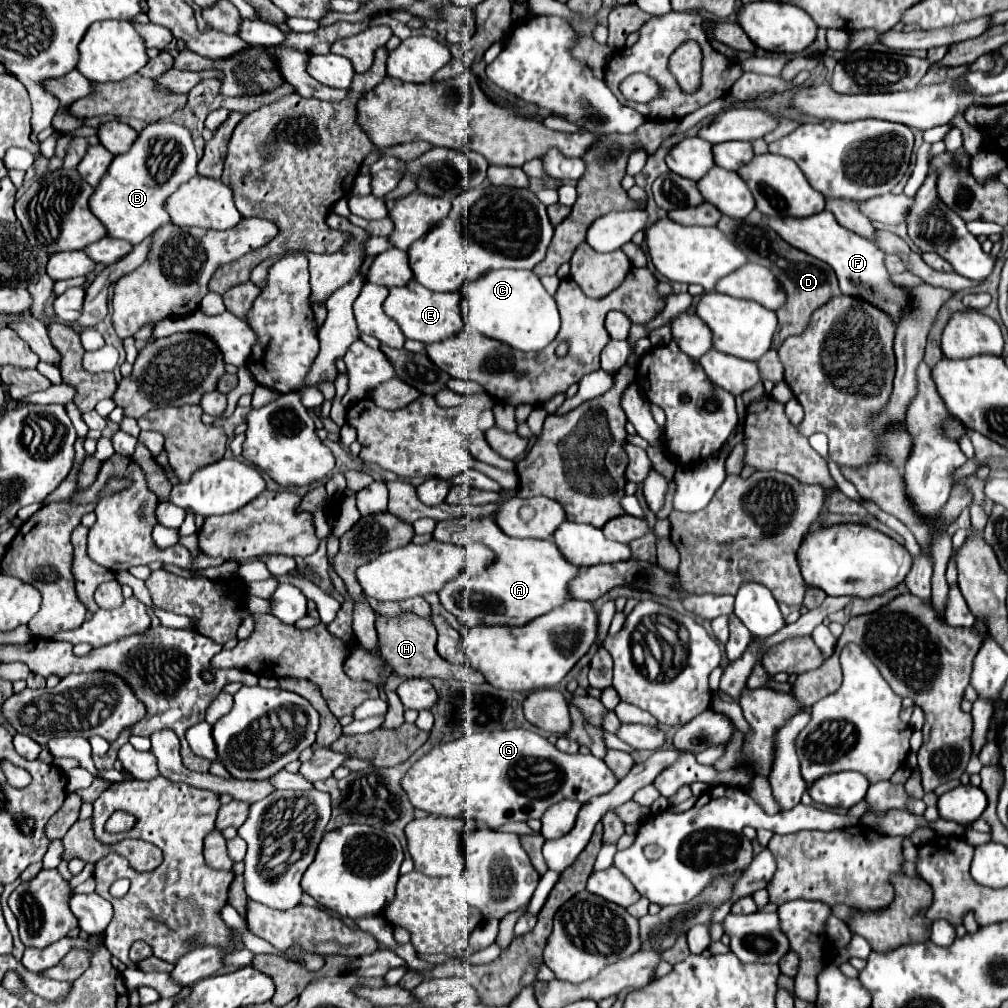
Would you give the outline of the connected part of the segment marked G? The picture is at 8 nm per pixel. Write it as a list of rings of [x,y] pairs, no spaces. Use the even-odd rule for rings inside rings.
[[[494,730],[494,732],[478,732],[464,734],[462,738],[446,744],[434,746],[428,754],[424,754],[400,780],[404,792],[408,794],[414,808],[424,810],[432,816],[448,816],[448,818],[464,818],[470,824],[486,824],[488,828],[500,828],[508,822],[526,822],[532,818],[542,818],[548,806],[568,798],[578,800],[580,804],[588,802],[598,794],[610,792],[618,778],[606,766],[604,760],[588,754],[562,754],[550,744],[546,738],[524,730]]]

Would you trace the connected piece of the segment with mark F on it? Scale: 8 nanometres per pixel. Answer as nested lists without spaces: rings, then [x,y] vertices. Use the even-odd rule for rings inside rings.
[[[828,210],[814,216],[806,216],[806,218],[766,218],[766,224],[776,234],[780,234],[780,238],[786,240],[790,246],[830,264],[838,276],[842,294],[866,298],[868,302],[874,302],[874,306],[878,306],[880,310],[886,310],[890,318],[898,322],[900,314],[904,312],[908,290],[898,288],[888,280],[888,272],[884,268],[884,252],[878,250],[874,242],[840,226]]]

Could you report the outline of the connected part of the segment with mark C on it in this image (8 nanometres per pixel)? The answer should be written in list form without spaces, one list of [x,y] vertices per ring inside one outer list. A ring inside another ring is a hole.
[[[490,270],[484,278],[466,282],[462,294],[468,304],[468,326],[518,350],[538,352],[546,348],[560,330],[556,302],[532,270]]]

